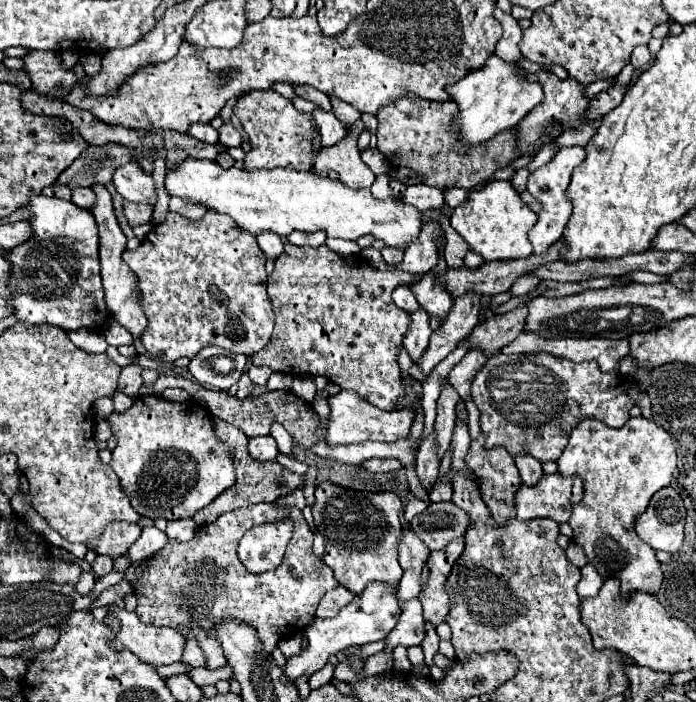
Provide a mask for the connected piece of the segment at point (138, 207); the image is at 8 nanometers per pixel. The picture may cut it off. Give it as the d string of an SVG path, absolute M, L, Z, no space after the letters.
M123 203L123 209L125 209L125 217L129 221L131 227L137 227L137 225L145 225L151 221L151 213L153 213L153 207L147 205L147 203Z

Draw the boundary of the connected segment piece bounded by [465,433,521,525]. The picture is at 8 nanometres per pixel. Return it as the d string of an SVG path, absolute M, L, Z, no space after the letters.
M483 433L473 439L471 443L471 449L465 457L467 461L467 467L479 477L479 489L481 489L481 497L483 501L487 503L487 507L491 509L493 513L493 519L503 525L505 521L508 521L511 517L515 517L516 510L514 505L515 491L521 487L521 477L519 477L519 471L517 471L517 465L513 461L513 457L503 449L503 447L495 447L495 449L485 449L483 445L485 437Z

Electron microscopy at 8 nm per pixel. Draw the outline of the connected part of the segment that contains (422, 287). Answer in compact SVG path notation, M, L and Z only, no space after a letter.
M439 239L439 263L435 265L435 269L431 269L431 273L427 273L417 285L411 287L419 305L427 309L427 315L437 317L441 323L445 321L445 315L451 311L453 305L453 299L443 285L445 271L447 263L443 259L443 239Z

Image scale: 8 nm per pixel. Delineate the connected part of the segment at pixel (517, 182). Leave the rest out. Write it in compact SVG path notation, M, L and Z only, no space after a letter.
M525 167L525 169L517 169L517 173L513 175L513 179L511 179L511 183L515 185L515 189L519 191L519 193L523 193L525 189L527 189L527 179L529 179L529 169Z

